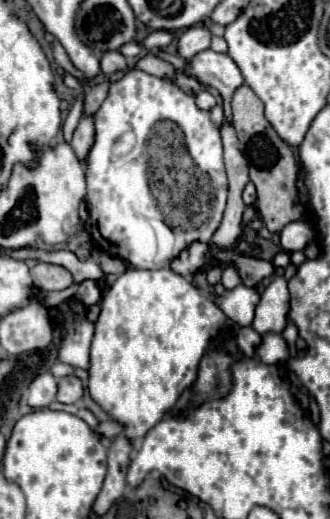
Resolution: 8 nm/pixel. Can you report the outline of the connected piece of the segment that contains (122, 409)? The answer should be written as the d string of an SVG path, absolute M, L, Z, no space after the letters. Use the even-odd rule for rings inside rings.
M129 267L121 273L105 291L101 299L101 313L95 323L95 335L91 343L91 367L89 367L89 393L103 411L113 415L119 423L125 423L125 435L129 439L143 437L153 425L157 425L167 409L171 409L181 393L195 383L199 363L211 343L219 337L225 313L213 299L201 295L201 291L183 275L177 275L171 267L159 271L145 271Z

